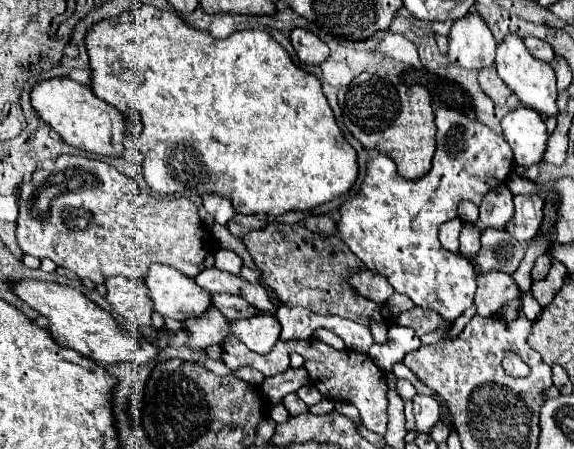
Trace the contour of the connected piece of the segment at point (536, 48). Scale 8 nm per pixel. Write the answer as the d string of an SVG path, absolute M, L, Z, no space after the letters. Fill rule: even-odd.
M530 36L530 38L524 40L524 44L526 44L528 52L534 54L534 58L546 60L546 62L552 62L552 60L554 60L554 52L552 52L550 44L546 44L544 40L538 40L538 38L532 38L532 36Z

